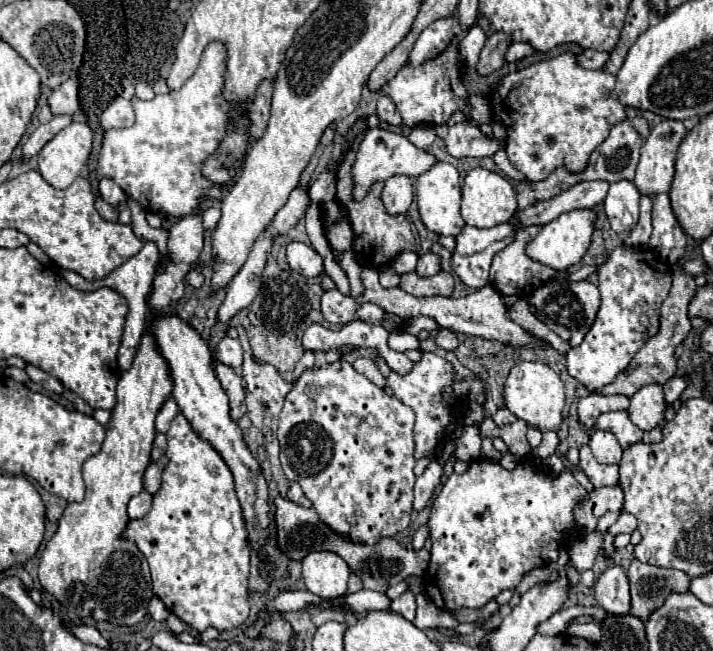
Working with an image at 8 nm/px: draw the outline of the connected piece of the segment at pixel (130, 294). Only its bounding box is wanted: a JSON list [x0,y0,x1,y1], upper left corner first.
[61,241,161,371]

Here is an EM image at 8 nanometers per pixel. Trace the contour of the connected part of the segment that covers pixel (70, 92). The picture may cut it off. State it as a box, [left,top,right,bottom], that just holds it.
[49,79,79,115]

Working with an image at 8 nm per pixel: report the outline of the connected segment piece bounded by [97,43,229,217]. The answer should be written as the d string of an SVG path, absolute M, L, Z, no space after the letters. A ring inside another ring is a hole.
M209 43L195 75L179 91L157 95L153 101L133 99L137 121L127 129L105 131L97 177L111 177L149 213L165 211L183 217L197 209L213 207L223 197L225 189L215 189L201 177L201 163L217 149L227 127L229 103L221 95L223 73L225 47L221 43ZM203 195L207 195L209 201L201 205L199 199Z

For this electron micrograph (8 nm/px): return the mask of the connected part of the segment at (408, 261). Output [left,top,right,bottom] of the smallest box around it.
[391,251,419,275]

